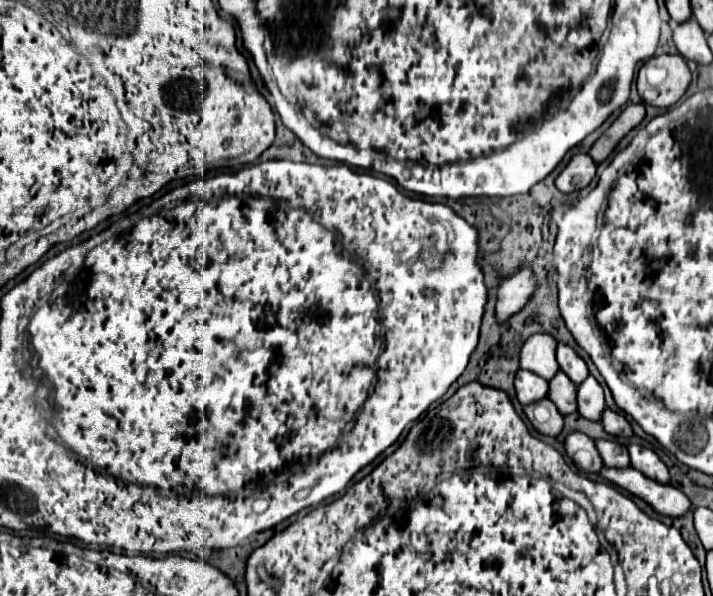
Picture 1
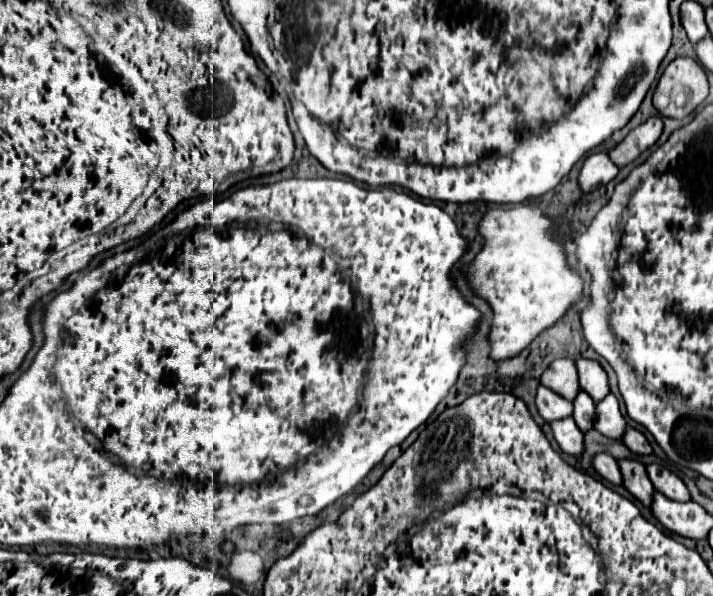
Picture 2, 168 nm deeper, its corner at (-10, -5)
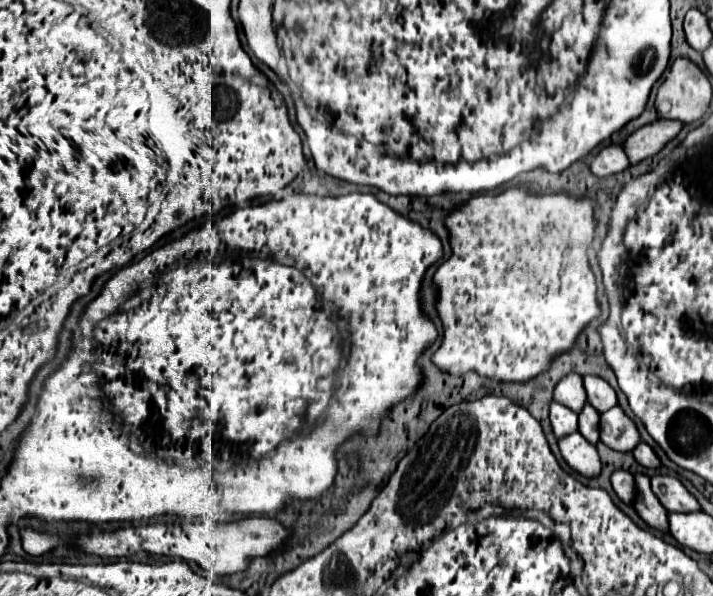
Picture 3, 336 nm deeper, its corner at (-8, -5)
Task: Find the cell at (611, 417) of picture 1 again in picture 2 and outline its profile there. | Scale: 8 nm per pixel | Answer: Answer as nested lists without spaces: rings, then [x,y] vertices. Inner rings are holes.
[[[626,429],[626,435],[624,435],[622,441],[636,455],[650,455],[652,453],[652,447],[646,441],[646,437],[640,431],[636,431],[636,429]]]

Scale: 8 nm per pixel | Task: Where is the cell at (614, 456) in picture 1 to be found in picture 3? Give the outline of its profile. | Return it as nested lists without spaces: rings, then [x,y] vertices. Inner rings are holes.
[[[636,473],[634,481],[636,481],[636,497],[638,497],[638,499],[634,499],[634,509],[638,511],[638,515],[650,527],[660,529],[660,531],[668,531],[668,527],[666,527],[668,511],[662,507],[662,503],[658,503],[658,497],[652,493],[648,475]]]

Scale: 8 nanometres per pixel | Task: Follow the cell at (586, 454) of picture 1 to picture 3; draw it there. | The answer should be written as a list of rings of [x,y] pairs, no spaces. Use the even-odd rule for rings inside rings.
[[[616,469],[610,477],[612,481],[612,487],[616,491],[616,495],[624,501],[624,503],[632,503],[634,501],[634,475],[630,471],[624,471],[624,469]]]

